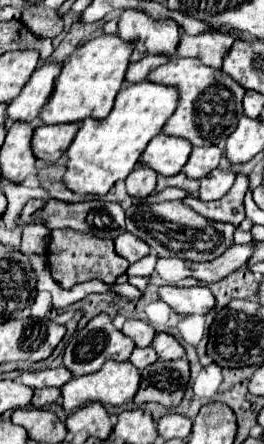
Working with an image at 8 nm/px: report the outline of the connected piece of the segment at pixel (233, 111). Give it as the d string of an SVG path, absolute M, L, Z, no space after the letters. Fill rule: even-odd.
M171 58L169 64L155 68L147 80L179 90L177 110L165 122L163 134L185 138L193 146L223 146L227 136L237 128L237 120L243 116L241 100L245 90L231 76L201 64L197 58Z

